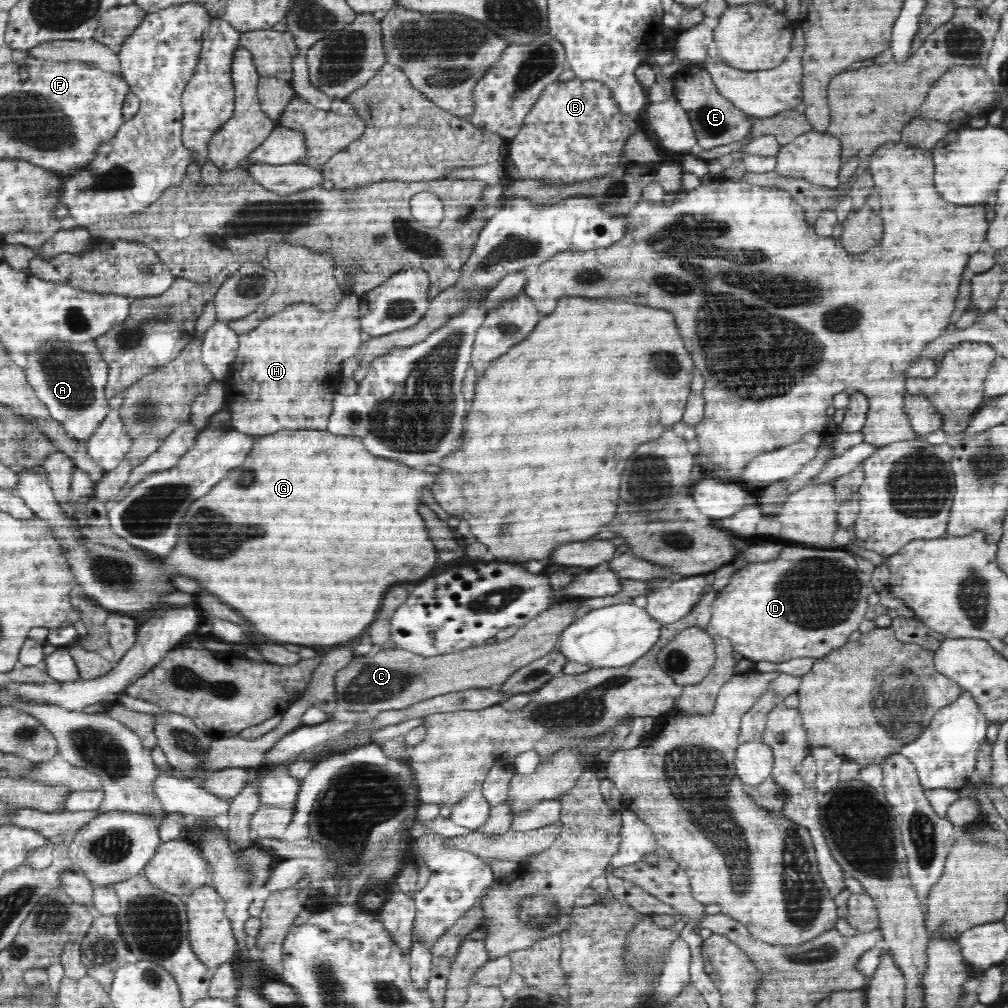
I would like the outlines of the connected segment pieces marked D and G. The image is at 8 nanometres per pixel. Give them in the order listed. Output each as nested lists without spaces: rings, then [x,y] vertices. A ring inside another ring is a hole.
[[[786,546],[778,560],[760,562],[738,569],[728,584],[718,591],[712,604],[712,616],[706,626],[710,635],[724,637],[733,652],[751,661],[788,662],[792,658],[820,659],[832,650],[844,646],[848,637],[859,630],[868,609],[868,596],[874,592],[870,575],[858,569],[858,562],[850,550],[818,550],[802,546]]]
[[[326,429],[280,430],[280,432],[259,437],[254,442],[245,460],[245,464],[230,470],[224,480],[214,486],[208,494],[194,501],[194,504],[186,510],[186,516],[184,516],[184,522],[182,522],[180,534],[178,534],[180,536],[178,546],[166,558],[164,574],[167,578],[178,575],[198,578],[198,582],[202,580],[202,586],[208,592],[216,594],[220,598],[220,602],[230,604],[232,608],[240,610],[244,614],[244,618],[254,624],[254,630],[258,634],[268,636],[266,640],[290,642],[290,644],[302,644],[302,646],[344,644],[344,642],[348,642],[348,640],[352,640],[352,638],[356,638],[356,636],[360,636],[368,630],[368,626],[376,618],[376,612],[380,610],[380,604],[382,604],[386,590],[392,590],[394,586],[416,586],[424,578],[432,578],[432,574],[436,574],[436,570],[440,570],[440,550],[436,550],[436,544],[430,542],[428,532],[424,528],[424,520],[416,512],[420,498],[422,498],[422,488],[436,482],[434,474],[426,474],[426,472],[420,472],[420,469],[414,469],[404,464],[398,464],[394,460],[372,454],[364,446],[362,438],[359,438],[358,435],[336,434],[334,436]],[[260,506],[264,506],[264,536],[248,536],[248,534],[258,534],[254,524],[256,524],[256,508],[260,508]],[[226,526],[240,526],[240,528],[244,528],[244,532],[226,532]]]

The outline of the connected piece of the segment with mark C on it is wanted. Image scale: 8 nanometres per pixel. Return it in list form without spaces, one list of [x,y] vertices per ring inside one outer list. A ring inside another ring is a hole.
[[[566,602],[544,610],[501,643],[485,643],[430,657],[394,646],[381,649],[372,656],[355,656],[346,668],[334,676],[338,708],[346,712],[369,712],[376,716],[382,710],[400,710],[450,691],[502,684],[520,668],[557,648],[559,636],[576,620],[578,606],[578,602]]]

